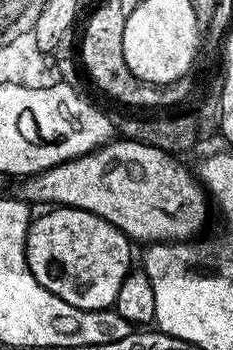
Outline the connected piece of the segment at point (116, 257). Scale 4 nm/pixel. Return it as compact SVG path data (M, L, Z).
M52 207L28 227L26 255L28 266L46 291L66 299L79 309L111 309L118 291L133 268L129 238L115 229L106 219L90 211Z

